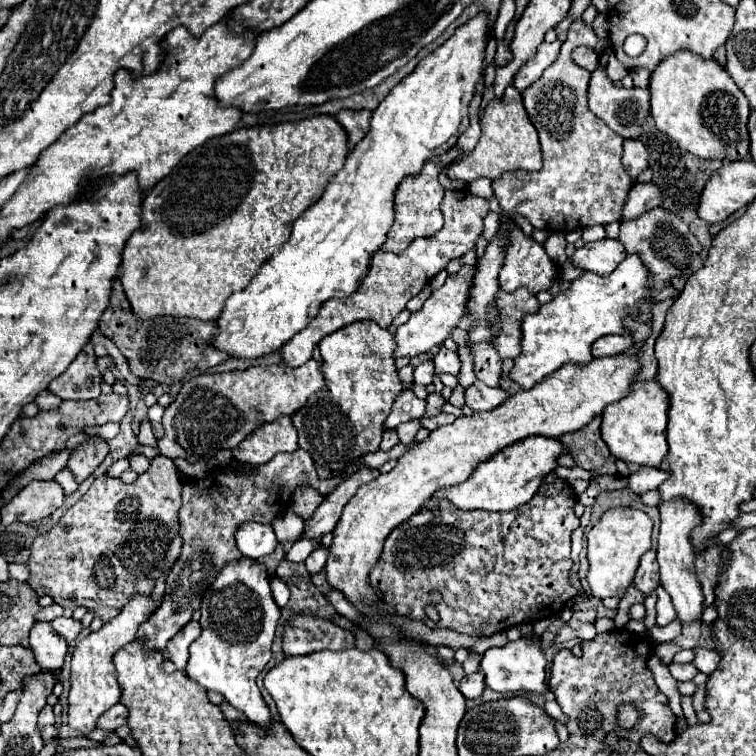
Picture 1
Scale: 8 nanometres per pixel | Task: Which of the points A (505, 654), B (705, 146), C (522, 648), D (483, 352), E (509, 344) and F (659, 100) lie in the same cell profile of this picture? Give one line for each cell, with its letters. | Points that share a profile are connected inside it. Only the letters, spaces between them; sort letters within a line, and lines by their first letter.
A C
B F
D
E

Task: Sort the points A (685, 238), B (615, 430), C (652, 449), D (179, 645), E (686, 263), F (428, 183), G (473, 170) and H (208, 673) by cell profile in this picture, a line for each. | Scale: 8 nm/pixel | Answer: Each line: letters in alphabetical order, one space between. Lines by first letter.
A E
B C
D
F
G
H

